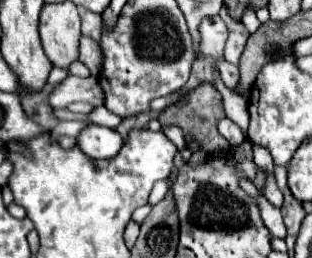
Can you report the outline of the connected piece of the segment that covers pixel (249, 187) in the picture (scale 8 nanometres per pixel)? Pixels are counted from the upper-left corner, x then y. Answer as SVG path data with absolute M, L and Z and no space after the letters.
M240 179L240 187L242 187L250 197L254 197L254 201L258 203L262 221L264 221L264 225L268 227L268 231L270 231L274 237L284 239L284 237L286 237L286 227L284 227L284 223L282 223L282 213L280 213L280 209L274 207L274 205L252 185L252 181Z

